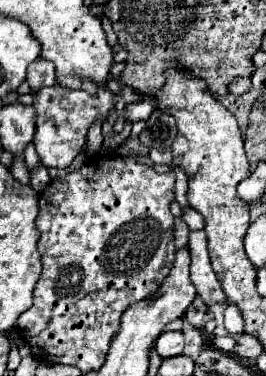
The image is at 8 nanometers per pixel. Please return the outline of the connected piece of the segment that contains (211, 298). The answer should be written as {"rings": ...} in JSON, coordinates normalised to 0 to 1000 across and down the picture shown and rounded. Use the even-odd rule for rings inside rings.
{"rings":[[[759,612],[714,617],[707,660],[714,660],[714,681],[722,681],[714,745],[737,761],[744,787],[767,798],[774,814],[842,809],[850,782],[812,739],[812,723],[789,707],[789,686],[782,686],[782,665],[774,665],[774,622]]]}

